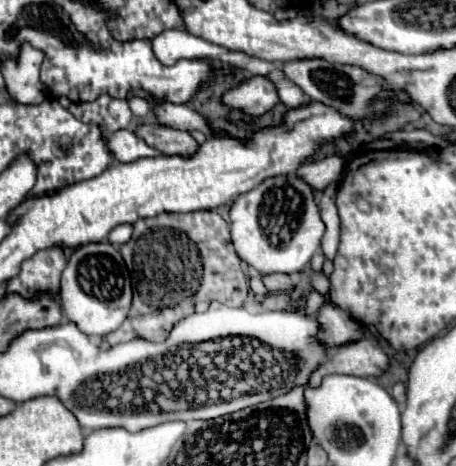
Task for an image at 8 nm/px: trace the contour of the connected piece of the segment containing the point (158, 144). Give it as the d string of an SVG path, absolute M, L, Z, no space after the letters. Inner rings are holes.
M144 123L138 127L136 131L150 147L158 149L162 155L180 155L180 157L192 157L192 153L196 153L196 149L200 149L200 145L196 143L196 139L186 133L186 131L178 131L160 123Z

